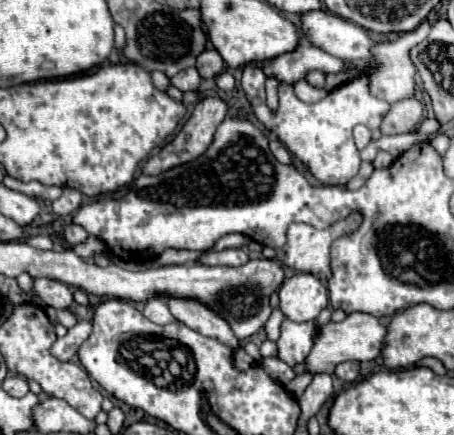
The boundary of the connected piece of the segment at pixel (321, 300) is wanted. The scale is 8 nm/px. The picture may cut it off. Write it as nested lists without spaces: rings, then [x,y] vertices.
[[[294,274],[280,286],[280,310],[294,322],[316,320],[328,306],[328,288],[312,274]]]

